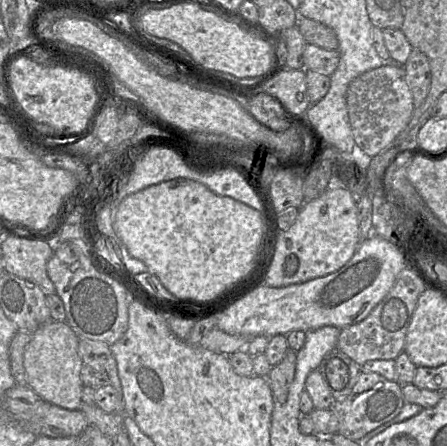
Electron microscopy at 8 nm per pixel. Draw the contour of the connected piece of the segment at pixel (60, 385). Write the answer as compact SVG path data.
M50 320L32 335L24 353L27 385L44 401L68 410L80 410L83 361L78 352L79 337L67 322Z

